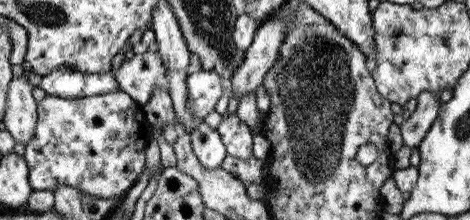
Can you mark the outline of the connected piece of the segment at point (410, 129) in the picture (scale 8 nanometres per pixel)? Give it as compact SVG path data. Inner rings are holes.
M430 91L417 96L418 104L413 112L405 117L401 124L401 135L405 145L418 148L430 126L440 114L440 103L436 94Z

